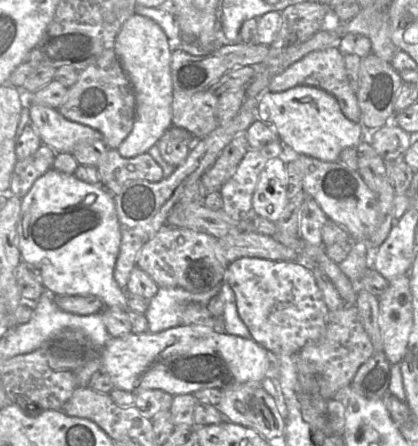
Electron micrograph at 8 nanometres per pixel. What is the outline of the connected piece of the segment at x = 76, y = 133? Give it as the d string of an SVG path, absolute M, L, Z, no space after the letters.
M31 104L30 121L42 143L56 153L72 153L81 142L103 140L99 131L66 119L58 109L50 106Z

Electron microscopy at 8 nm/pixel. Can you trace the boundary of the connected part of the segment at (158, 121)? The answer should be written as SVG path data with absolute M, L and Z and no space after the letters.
M136 13L130 16L119 30L114 42L114 51L136 96L136 116L132 131L117 148L121 156L132 158L148 152L173 126L172 52L163 29L151 18Z

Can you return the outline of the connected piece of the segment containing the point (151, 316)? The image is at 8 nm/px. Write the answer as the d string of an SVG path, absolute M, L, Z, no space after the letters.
M220 286L203 293L191 293L182 288L160 287L155 296L149 300L149 306L144 314L148 321L148 331L159 333L182 325L181 313L185 305L195 302L206 306L219 291Z

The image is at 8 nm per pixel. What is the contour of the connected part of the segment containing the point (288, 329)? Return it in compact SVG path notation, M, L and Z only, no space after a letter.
M242 257L231 262L225 281L235 294L238 314L259 345L274 355L292 355L325 332L329 310L312 272L296 261Z

